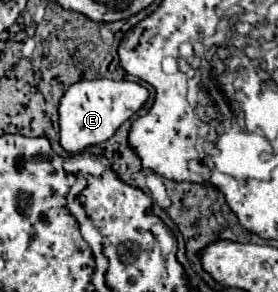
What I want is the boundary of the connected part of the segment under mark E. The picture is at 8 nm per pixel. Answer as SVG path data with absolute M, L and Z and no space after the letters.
M82 80L66 90L60 100L60 144L68 152L80 152L86 146L106 142L126 120L130 120L148 102L148 90L127 80Z

